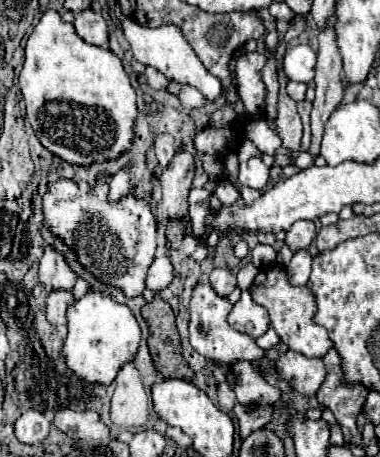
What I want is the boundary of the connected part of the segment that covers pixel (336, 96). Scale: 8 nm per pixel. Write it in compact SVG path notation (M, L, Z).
M335 16L329 20L327 30L319 34L319 54L317 54L317 66L315 66L315 102L311 112L311 148L309 152L313 156L319 154L319 144L323 136L323 126L329 120L331 112L341 104L345 86L343 86L343 64L341 54L335 40Z

